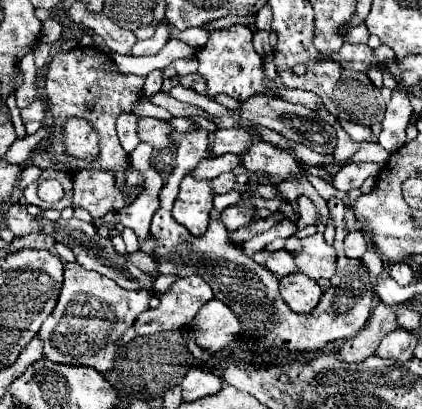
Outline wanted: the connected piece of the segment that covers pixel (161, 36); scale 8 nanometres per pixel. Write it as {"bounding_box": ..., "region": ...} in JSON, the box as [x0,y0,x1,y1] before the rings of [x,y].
{"bounding_box":[131,25,169,57],"region":[[[159,25],[159,27],[155,29],[155,35],[153,35],[151,39],[147,39],[147,41],[137,41],[137,43],[133,45],[131,57],[155,55],[155,53],[159,53],[159,51],[165,47],[167,39],[169,39],[169,31],[165,29],[165,25]]]}

